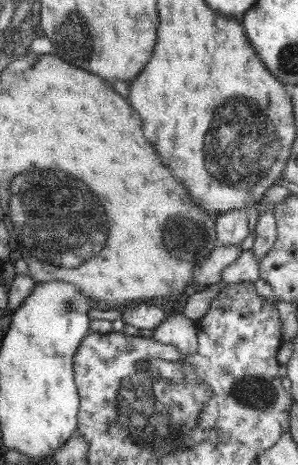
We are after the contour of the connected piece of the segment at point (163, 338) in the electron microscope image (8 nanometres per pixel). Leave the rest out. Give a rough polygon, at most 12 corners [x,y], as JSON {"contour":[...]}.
{"contour":[[168,313],[152,337],[176,346],[182,356],[197,346],[195,322]]}

